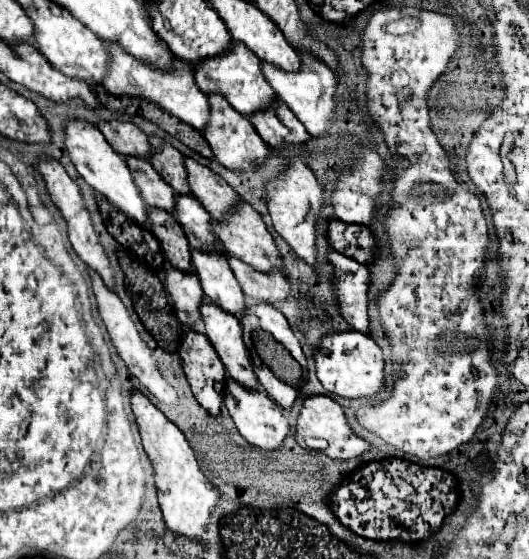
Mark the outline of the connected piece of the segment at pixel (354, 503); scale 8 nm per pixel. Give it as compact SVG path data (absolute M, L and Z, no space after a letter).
M379 459L371 463L363 463L353 473L343 477L343 481L329 493L327 501L335 511L335 517L351 529L353 533L375 539L375 541L405 541L405 543L419 543L431 537L443 523L445 515L449 515L457 507L457 483L455 477L437 467L421 467L417 463L409 463L403 459Z

